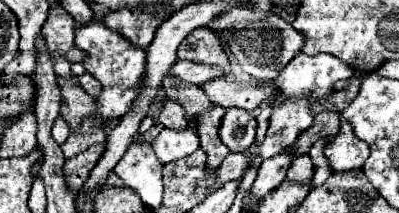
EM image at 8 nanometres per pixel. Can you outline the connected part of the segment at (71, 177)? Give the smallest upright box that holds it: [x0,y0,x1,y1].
[64,144,104,192]

